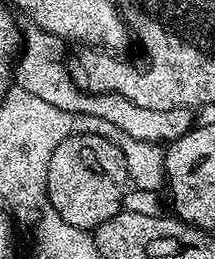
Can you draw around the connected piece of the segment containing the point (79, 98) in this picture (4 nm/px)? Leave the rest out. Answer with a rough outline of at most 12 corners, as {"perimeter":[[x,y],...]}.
{"perimeter":[[23,25],[17,85],[64,112],[98,114],[136,140],[194,129],[189,106],[142,108],[83,90],[63,39]]}

